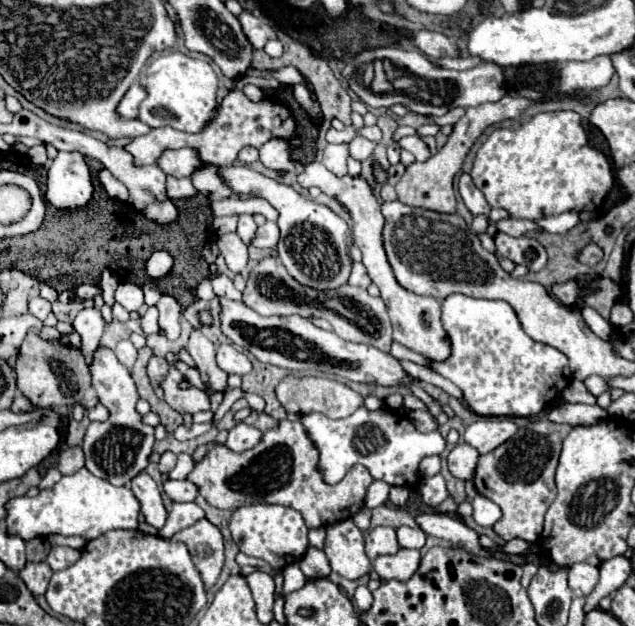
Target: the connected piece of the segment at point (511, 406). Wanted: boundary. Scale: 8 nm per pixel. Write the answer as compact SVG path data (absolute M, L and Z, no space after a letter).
M448 295L442 301L442 325L450 337L450 357L446 361L430 361L430 367L442 377L456 383L468 407L482 417L534 417L544 411L572 381L568 357L558 349L530 339L514 309L502 299L474 299L468 295Z

